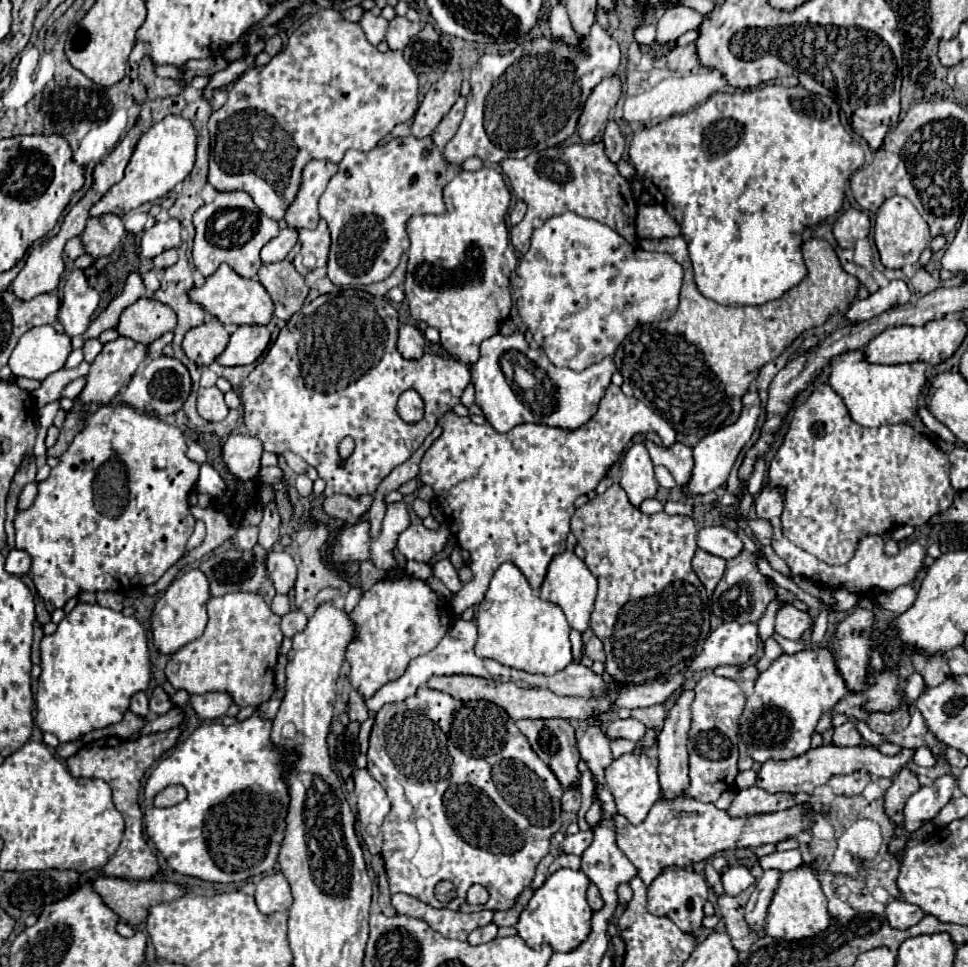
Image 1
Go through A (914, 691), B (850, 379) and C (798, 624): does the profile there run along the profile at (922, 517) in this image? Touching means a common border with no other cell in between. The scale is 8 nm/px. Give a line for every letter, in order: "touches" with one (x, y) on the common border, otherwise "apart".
A: apart
B: touches (873, 427)
C: apart

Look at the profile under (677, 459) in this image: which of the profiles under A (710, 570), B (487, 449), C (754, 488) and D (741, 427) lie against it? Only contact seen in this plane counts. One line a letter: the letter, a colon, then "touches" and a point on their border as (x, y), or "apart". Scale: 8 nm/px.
A: apart
B: touches (668, 447)
C: apart
D: touches (691, 470)

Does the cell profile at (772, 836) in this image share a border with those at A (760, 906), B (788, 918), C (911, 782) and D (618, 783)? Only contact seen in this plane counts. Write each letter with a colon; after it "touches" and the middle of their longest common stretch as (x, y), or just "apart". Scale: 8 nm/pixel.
A: apart
B: apart
C: apart
D: touches (644, 817)

